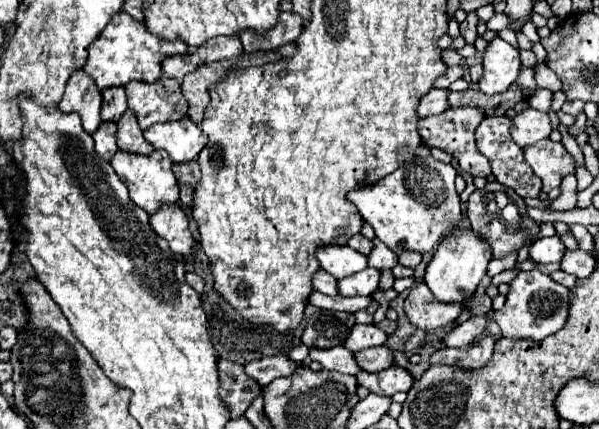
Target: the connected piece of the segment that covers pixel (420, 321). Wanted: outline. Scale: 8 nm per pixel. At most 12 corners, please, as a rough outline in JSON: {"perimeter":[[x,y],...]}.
{"perimeter":[[425,283],[405,299],[419,331],[453,327],[461,303],[439,303]]}

